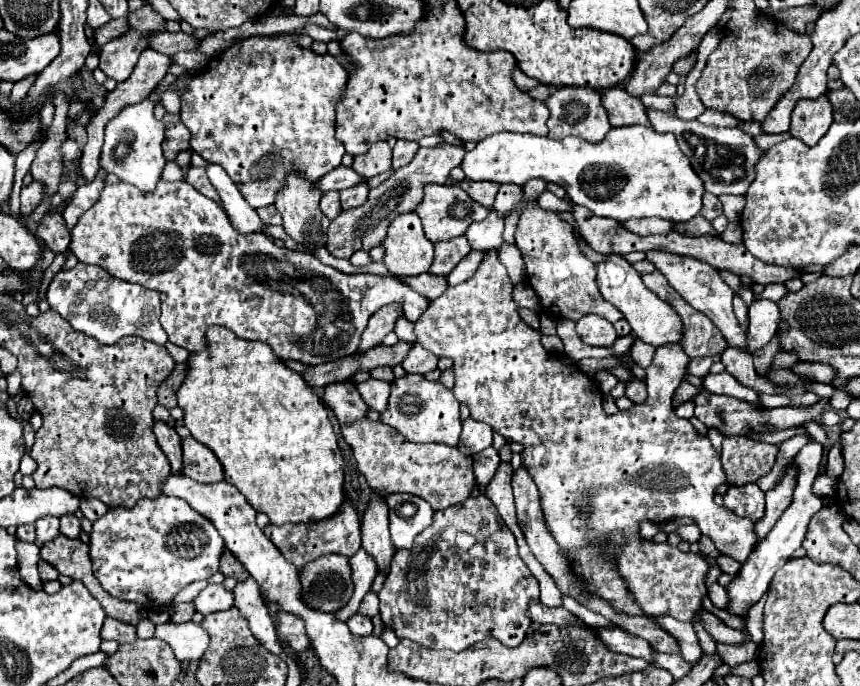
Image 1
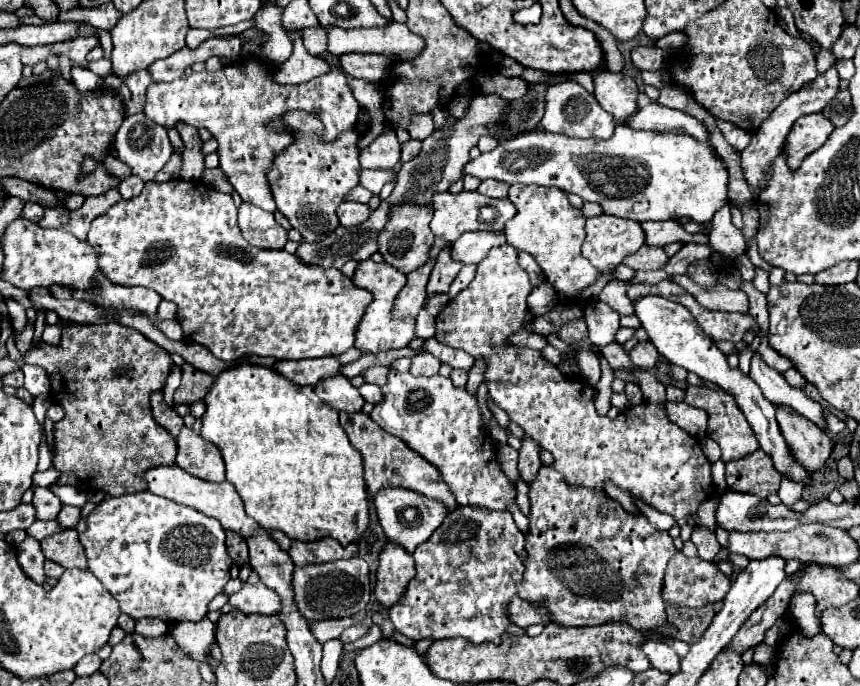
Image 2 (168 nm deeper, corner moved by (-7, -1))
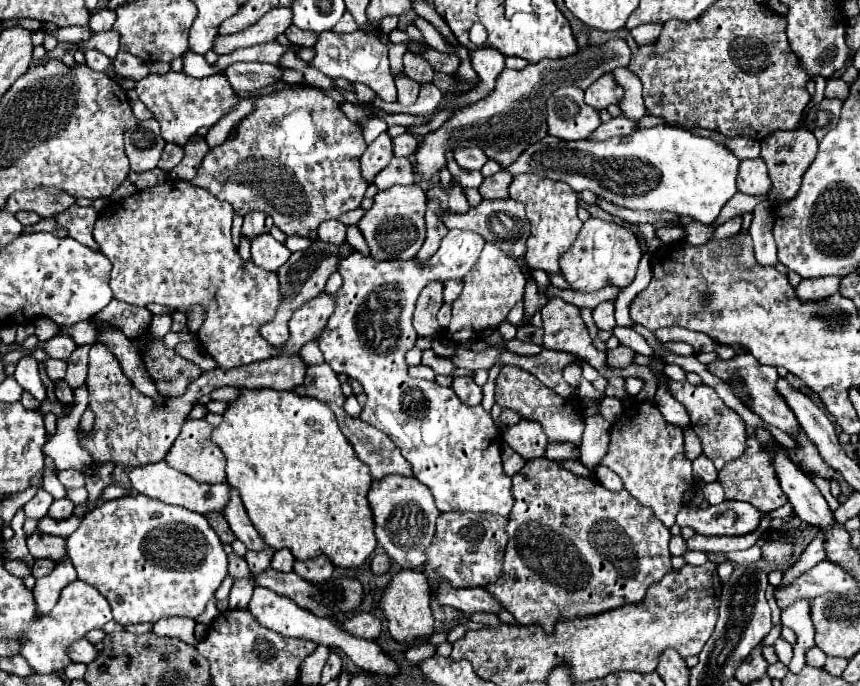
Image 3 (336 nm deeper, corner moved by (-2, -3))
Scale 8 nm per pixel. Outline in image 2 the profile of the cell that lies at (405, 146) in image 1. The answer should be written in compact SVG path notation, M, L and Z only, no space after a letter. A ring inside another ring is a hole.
M408 140L402 144L402 162L408 162L412 160L422 148L422 142L420 140Z

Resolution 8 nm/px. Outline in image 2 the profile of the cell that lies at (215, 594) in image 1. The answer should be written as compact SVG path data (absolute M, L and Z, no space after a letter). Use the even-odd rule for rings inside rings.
M260 582L244 584L236 594L228 596L228 604L244 614L276 614L276 608L280 608L280 600L276 600L276 596L272 596L272 592L268 592Z

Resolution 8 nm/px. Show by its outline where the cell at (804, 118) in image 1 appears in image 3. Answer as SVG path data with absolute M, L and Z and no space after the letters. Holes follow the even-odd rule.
M803 122L803 126L799 130L791 130L791 132L781 130L781 132L775 132L771 136L767 136L761 142L761 158L767 162L767 170L769 170L771 184L773 184L773 188L769 192L769 200L775 202L775 204L793 200L795 194L801 188L801 178L807 172L807 168L813 164L815 156L817 156L817 140L807 130L805 122Z

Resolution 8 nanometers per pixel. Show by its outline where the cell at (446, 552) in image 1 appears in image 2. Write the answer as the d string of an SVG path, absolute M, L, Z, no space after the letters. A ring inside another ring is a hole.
M458 506L456 510L448 512L440 528L436 528L436 532L424 544L420 544L420 548L416 548L416 576L408 582L402 598L390 606L390 620L394 628L410 640L464 638L472 644L500 644L512 622L508 616L508 602L518 594L518 584L524 582L526 558L528 552L524 548L524 534L518 530L512 514L488 508Z

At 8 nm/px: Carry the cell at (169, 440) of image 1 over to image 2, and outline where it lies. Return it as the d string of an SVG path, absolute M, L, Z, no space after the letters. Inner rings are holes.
M154 392L150 404L152 404L154 420L156 420L164 430L168 430L168 434L170 434L172 438L178 438L178 434L180 434L184 422L182 422L182 418L180 418L170 406L164 404L164 400L162 400L162 392Z

